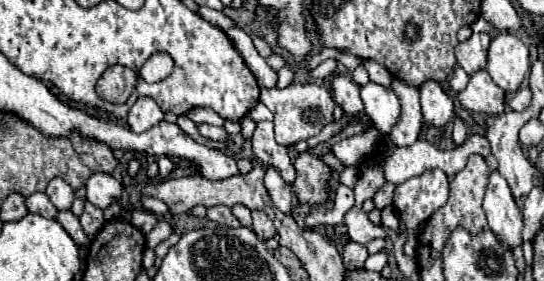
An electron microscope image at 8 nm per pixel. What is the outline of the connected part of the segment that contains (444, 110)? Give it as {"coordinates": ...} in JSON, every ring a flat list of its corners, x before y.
{"coordinates":[[427,80,421,86,421,108,423,108,423,130,421,138,425,138,429,126,445,126,453,118,453,100,441,90,435,80]]}

